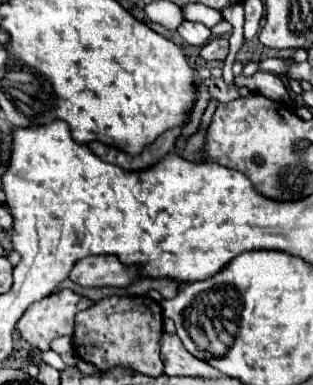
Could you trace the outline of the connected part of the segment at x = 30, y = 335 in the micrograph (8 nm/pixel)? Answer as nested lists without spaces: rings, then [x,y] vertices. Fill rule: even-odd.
[[[61,290],[39,302],[33,302],[21,316],[17,328],[21,338],[37,350],[49,350],[51,340],[73,334],[73,318],[79,310],[87,310],[95,302],[75,294],[73,290]]]

